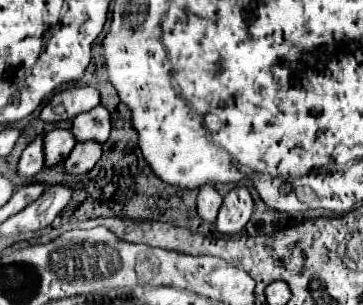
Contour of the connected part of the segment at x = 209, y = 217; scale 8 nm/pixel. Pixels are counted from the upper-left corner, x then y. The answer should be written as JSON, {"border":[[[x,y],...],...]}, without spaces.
{"border":[[[204,185],[198,193],[198,215],[206,223],[214,223],[220,207],[222,207],[222,195],[212,185]]]}

